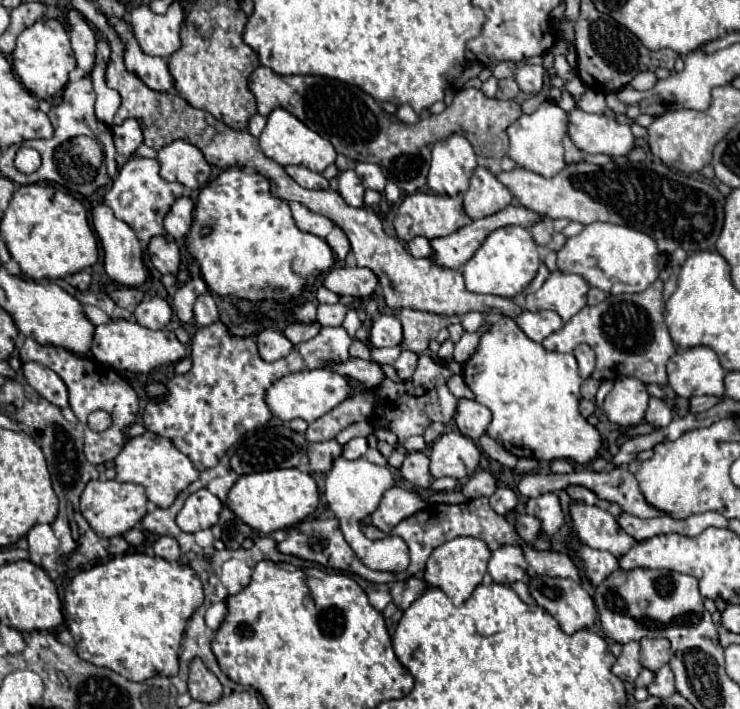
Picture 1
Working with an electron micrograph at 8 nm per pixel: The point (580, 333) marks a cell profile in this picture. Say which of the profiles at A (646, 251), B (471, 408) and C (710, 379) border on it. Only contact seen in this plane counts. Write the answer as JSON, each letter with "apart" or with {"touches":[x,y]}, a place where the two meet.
{"A":{"touches":[633,292]},"B":"apart","C":{"touches":[665,367]}}

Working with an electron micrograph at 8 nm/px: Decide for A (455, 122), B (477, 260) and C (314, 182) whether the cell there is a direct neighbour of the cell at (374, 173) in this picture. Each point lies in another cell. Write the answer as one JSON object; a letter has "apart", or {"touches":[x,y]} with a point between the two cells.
{"A":{"touches":[374,164]},"B":"apart","C":"apart"}

